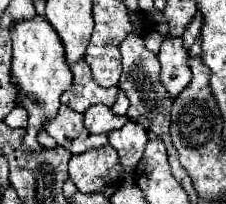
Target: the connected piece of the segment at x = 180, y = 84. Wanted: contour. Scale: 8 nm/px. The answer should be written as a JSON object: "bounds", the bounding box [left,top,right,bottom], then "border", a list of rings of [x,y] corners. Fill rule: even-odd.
{"bounds":[158,38,192,98],"border":[[[164,38],[162,48],[158,52],[158,60],[162,66],[160,80],[168,94],[176,98],[180,90],[184,90],[192,80],[192,70],[188,66],[188,52],[182,46],[182,38]]]}

